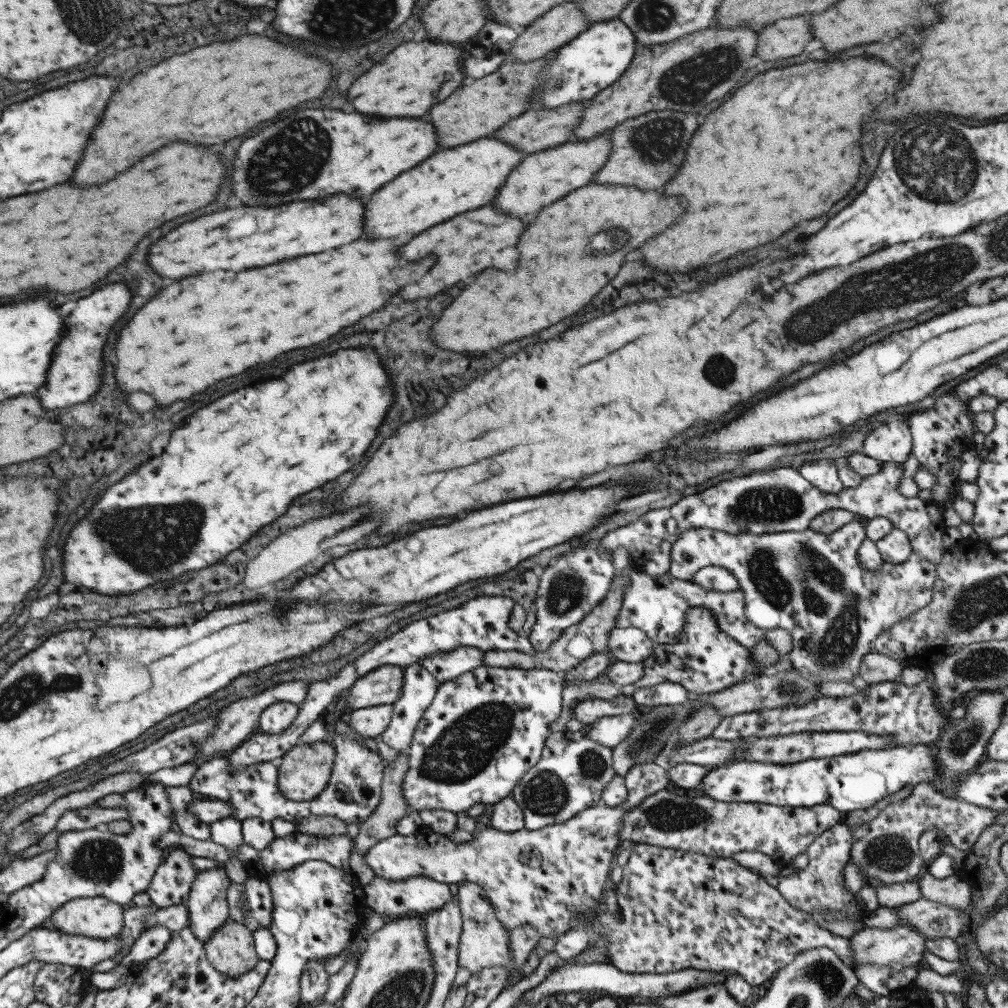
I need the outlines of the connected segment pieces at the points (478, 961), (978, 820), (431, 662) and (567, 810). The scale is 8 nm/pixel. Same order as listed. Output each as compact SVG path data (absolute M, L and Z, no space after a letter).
M465 882L463 886L458 887L455 896L457 897L462 920L457 947L458 966L465 968L471 975L478 973L483 968L493 968L493 966L501 966L501 968L509 970L510 974L504 982L503 989L520 981L523 978L521 976L522 968L513 967L513 969L509 969L511 962L514 961L514 956L511 955L511 949L508 945L509 930L503 928L502 924L495 918L493 907L490 905L491 903L489 903L485 891L475 883Z
M928 782L916 784L911 793L901 801L891 801L878 812L874 820L851 828L853 845L849 851L849 862L862 869L867 882L891 885L916 881L918 870L924 866L919 857L919 836L929 829L937 829L941 836L950 838L957 851L967 852L979 834L992 826L1000 811L943 796Z
M462 646L447 652L435 652L424 656L419 663L440 683L453 680L457 675L483 665L482 650Z
M563 731L548 733L539 760L521 777L509 796L521 808L523 830L539 830L551 824L561 824L581 812L584 808L600 807L601 792L614 776L612 749L589 740L583 733Z

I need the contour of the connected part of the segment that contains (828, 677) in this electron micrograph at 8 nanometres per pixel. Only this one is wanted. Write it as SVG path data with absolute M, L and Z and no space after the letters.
M857 521L848 522L829 534L815 532L809 528L797 532L772 532L758 535L753 533L732 535L724 533L723 531L711 531L706 528L689 529L681 532L677 540L675 540L669 548L668 573L676 579L689 581L697 570L704 565L715 565L729 570L737 579L738 589L743 593L745 619L756 628L763 630L783 629L790 634L792 649L787 653L786 658L789 660L793 669L801 676L807 676L807 678L818 680L818 682L854 683L856 676L858 676L858 670L863 656L870 652L869 643L872 642L880 632L893 627L893 625L897 625L897 623L901 623L901 620L913 614L913 611L919 610L926 604L929 604L930 596L932 595L933 581L936 577L936 565L917 556L914 552L911 552L910 555L899 564L891 564L882 561L882 565L876 568L876 570L864 570L864 568L858 565L856 550L865 538L864 527Z

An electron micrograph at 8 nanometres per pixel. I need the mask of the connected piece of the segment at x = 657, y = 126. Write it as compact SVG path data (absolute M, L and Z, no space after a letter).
M672 110L646 112L616 124L608 131L612 149L603 168L597 172L595 182L623 184L623 186L631 184L641 190L655 190L663 186L683 162L687 142L693 136L695 128L697 128L697 118L693 114Z

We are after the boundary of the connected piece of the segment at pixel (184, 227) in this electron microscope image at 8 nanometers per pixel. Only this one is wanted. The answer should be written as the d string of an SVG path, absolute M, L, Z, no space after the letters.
M335 194L321 200L311 200L311 202L309 200L289 202L289 204L279 204L273 208L235 206L215 214L199 216L191 222L177 226L175 230L171 230L167 236L163 236L159 242L155 242L149 248L147 260L149 260L149 266L155 270L155 274L179 280L181 276L195 276L201 272L213 272L213 270L239 272L249 266L257 268L257 266L281 262L285 258L325 252L341 244L349 244L357 240L361 234L363 234L363 202L357 198L349 198L347 194Z

